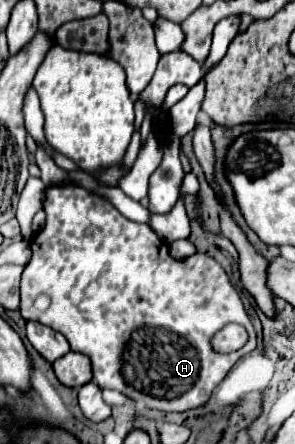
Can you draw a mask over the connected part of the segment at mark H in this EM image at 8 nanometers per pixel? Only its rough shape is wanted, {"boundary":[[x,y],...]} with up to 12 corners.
{"boundary":[[78,185],[46,189],[20,313],[102,389],[208,401],[242,353],[208,255]]}

